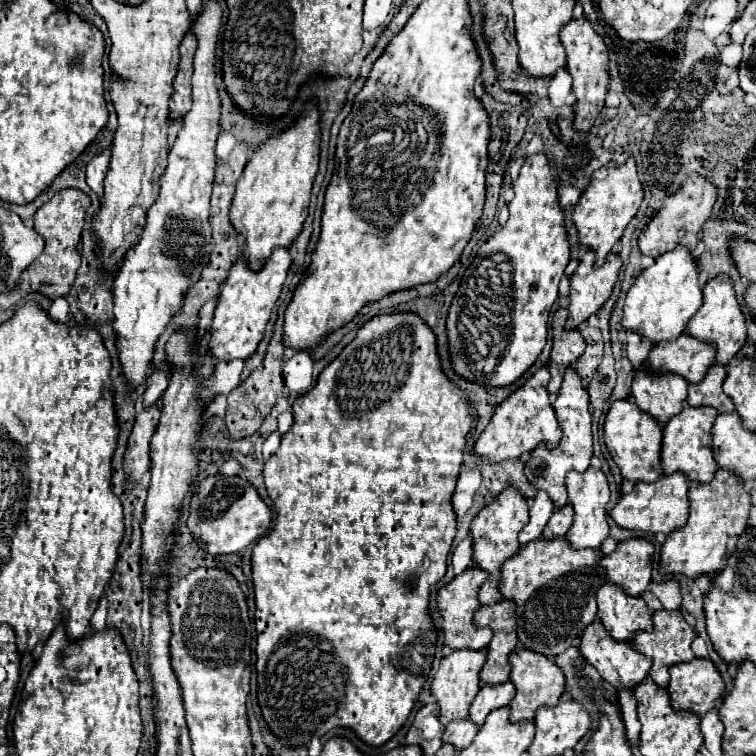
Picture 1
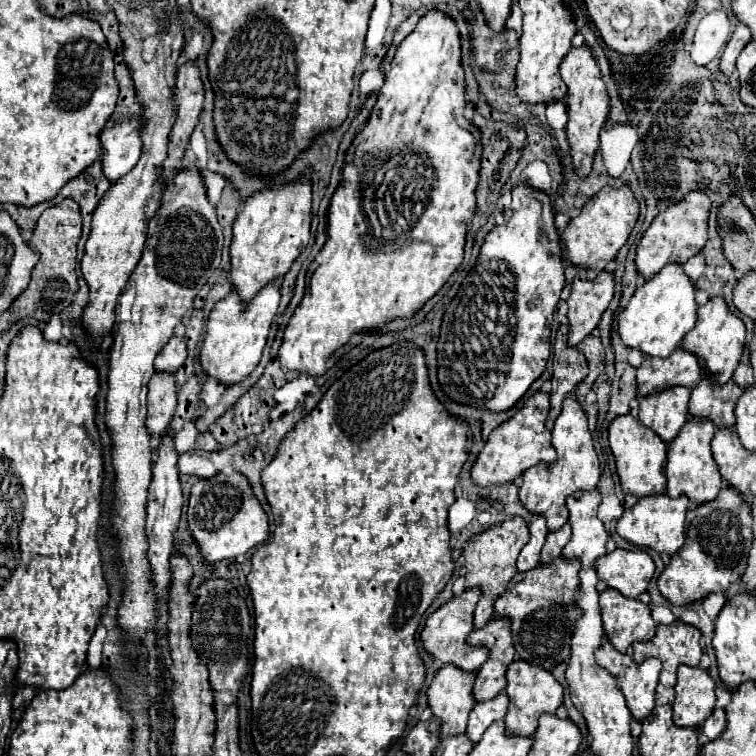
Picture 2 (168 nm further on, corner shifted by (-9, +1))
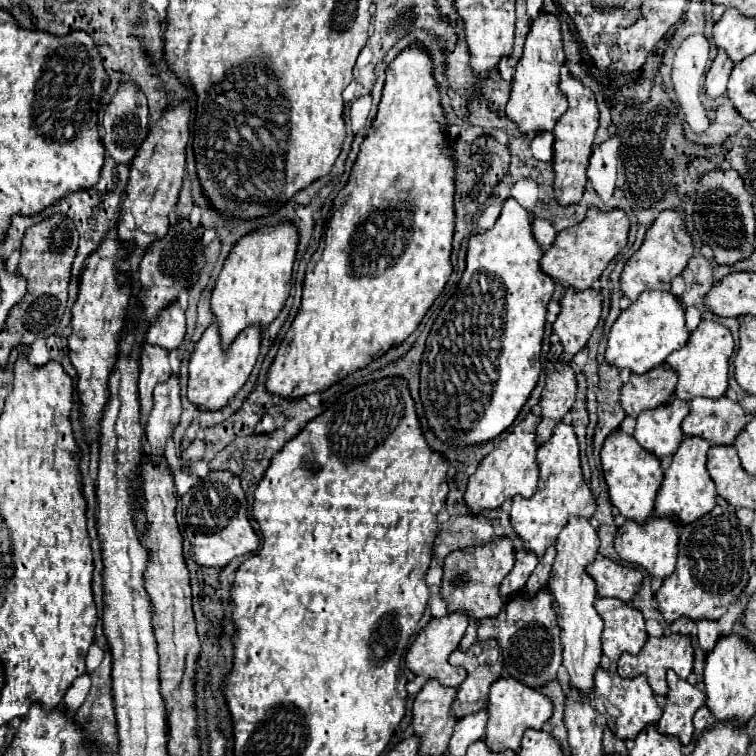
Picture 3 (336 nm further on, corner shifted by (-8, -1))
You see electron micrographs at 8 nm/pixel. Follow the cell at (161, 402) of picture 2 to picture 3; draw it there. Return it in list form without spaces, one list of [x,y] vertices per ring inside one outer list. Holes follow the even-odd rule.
[[[144,344],[142,360],[140,360],[140,406],[142,414],[150,414],[154,406],[154,388],[160,382],[166,382],[170,378],[170,364],[168,364],[168,352],[160,346]]]

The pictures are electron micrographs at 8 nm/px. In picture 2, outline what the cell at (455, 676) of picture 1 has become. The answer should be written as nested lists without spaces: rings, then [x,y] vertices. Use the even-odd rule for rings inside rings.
[[[453,664],[443,666],[427,688],[427,706],[441,720],[439,738],[463,734],[475,700],[471,696],[473,674],[457,672]]]

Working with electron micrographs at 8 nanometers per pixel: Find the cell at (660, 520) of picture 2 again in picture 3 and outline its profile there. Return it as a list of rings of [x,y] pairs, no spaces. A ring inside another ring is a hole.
[[[652,516],[648,522],[638,524],[632,520],[626,520],[614,538],[616,552],[622,560],[628,560],[632,564],[642,566],[650,576],[666,578],[674,572],[676,556],[678,556],[678,524],[672,522],[672,518],[656,518]]]

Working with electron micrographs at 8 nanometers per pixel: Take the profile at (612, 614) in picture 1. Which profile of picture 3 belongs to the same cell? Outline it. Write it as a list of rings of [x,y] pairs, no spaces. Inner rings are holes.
[[[596,598],[594,608],[604,618],[602,650],[612,662],[618,662],[622,652],[636,654],[646,644],[644,616],[638,608],[616,598]]]

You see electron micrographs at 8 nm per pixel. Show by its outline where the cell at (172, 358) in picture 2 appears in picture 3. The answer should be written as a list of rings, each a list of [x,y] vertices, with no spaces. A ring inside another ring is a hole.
[[[174,302],[172,306],[168,306],[166,310],[160,312],[156,322],[152,322],[152,326],[146,334],[146,342],[172,352],[182,344],[184,334],[186,334],[184,312],[180,310],[178,302]]]

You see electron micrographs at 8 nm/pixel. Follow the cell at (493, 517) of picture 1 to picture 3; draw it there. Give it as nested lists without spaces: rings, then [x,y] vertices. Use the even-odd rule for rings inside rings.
[[[498,538],[482,546],[462,548],[446,556],[440,594],[448,602],[450,612],[462,610],[470,618],[468,630],[458,646],[460,650],[468,650],[476,642],[476,628],[482,618],[496,616],[502,610],[504,598],[500,598],[500,582],[512,570],[512,566],[514,566],[514,546],[510,538]]]

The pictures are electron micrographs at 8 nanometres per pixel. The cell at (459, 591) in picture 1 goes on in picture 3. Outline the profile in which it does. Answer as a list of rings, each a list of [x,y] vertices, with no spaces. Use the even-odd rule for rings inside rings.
[[[450,612],[442,618],[432,618],[426,628],[416,636],[416,640],[412,642],[412,646],[408,648],[408,654],[406,654],[406,666],[414,672],[414,674],[424,674],[428,678],[438,678],[440,684],[444,686],[454,686],[458,688],[460,682],[464,682],[466,674],[464,674],[464,668],[454,668],[450,666],[448,658],[450,654],[458,648],[462,636],[464,636],[464,630],[468,626],[468,616],[464,616],[464,612]]]

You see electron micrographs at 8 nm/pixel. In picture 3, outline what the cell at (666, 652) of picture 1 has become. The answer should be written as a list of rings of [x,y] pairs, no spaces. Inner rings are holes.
[[[668,634],[660,638],[648,638],[644,648],[638,654],[622,654],[618,660],[618,674],[622,678],[634,678],[640,674],[648,676],[648,684],[656,694],[666,694],[668,684],[666,684],[666,672],[672,668],[680,678],[688,678],[692,672],[694,664],[694,648],[692,648],[692,638],[686,634]]]

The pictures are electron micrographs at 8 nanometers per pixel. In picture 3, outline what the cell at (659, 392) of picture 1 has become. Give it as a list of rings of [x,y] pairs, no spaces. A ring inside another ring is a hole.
[[[672,398],[668,404],[644,410],[636,418],[634,438],[638,440],[640,446],[650,450],[658,458],[672,456],[684,438],[680,424],[686,416],[688,416],[688,402]]]

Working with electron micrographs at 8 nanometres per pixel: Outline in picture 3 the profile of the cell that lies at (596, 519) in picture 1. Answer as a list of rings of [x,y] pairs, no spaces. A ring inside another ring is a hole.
[[[570,518],[564,530],[556,540],[556,562],[552,566],[552,578],[548,588],[556,600],[558,624],[562,628],[562,646],[564,646],[564,668],[570,676],[570,686],[574,686],[580,694],[590,696],[594,690],[594,672],[600,666],[602,658],[602,630],[604,620],[594,610],[596,600],[596,584],[590,574],[586,574],[586,566],[596,560],[600,548],[598,532],[590,524],[588,518]]]

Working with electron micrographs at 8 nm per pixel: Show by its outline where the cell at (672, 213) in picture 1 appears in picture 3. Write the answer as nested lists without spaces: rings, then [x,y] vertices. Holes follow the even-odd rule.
[[[680,208],[664,210],[654,220],[654,224],[646,230],[642,246],[626,262],[622,276],[620,276],[622,292],[630,300],[636,300],[644,290],[670,290],[672,278],[682,274],[684,266],[688,264],[688,258],[692,258],[692,254],[694,254],[694,242],[684,226],[684,220],[686,220],[684,210],[680,210]]]

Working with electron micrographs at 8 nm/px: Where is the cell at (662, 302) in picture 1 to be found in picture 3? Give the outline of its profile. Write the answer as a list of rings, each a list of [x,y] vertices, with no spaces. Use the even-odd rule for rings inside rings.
[[[648,290],[640,294],[640,298],[614,322],[610,336],[608,336],[608,348],[606,348],[606,360],[618,368],[630,368],[634,374],[644,374],[656,366],[660,366],[674,350],[684,346],[688,342],[688,328],[684,318],[684,306],[678,296],[674,296],[670,290]]]

